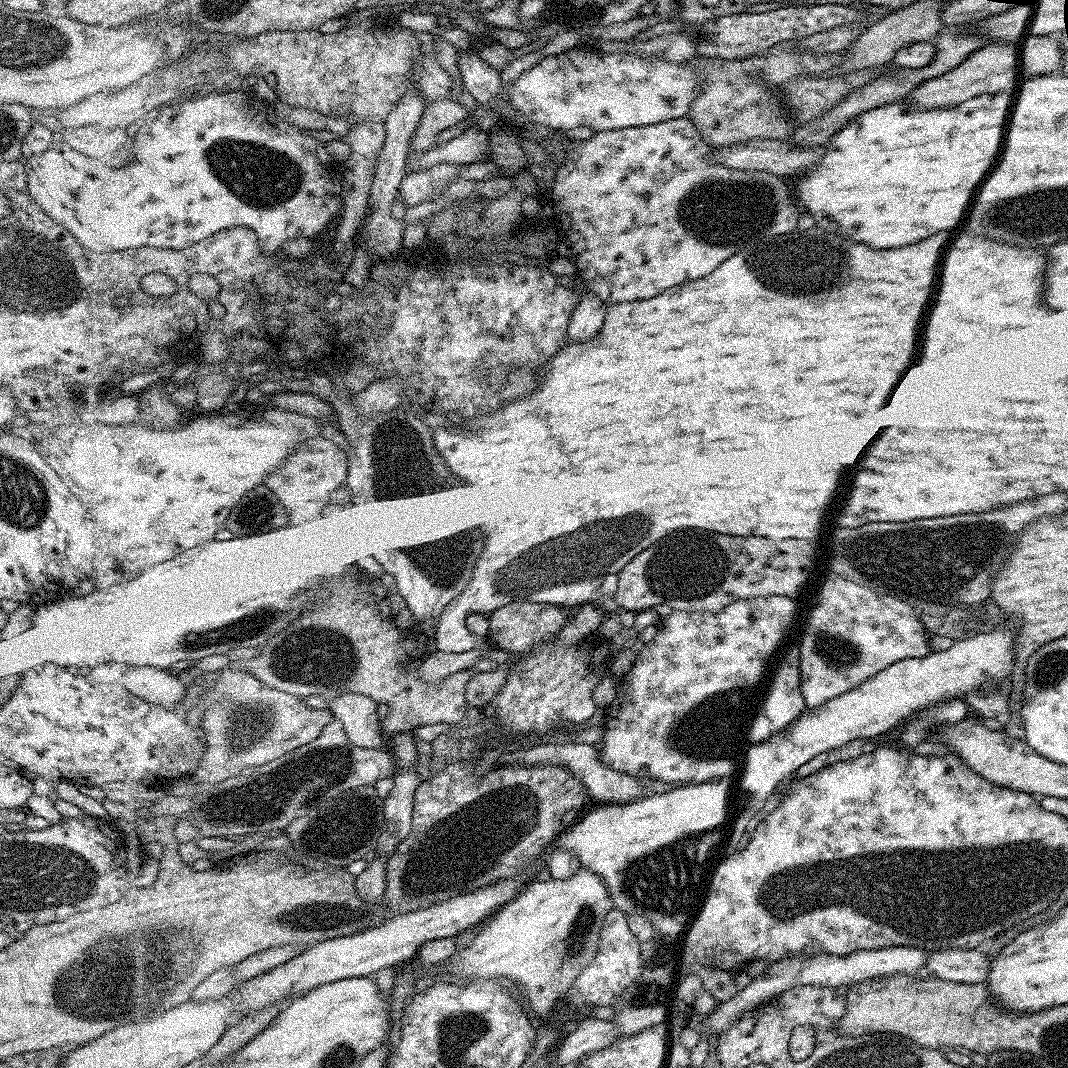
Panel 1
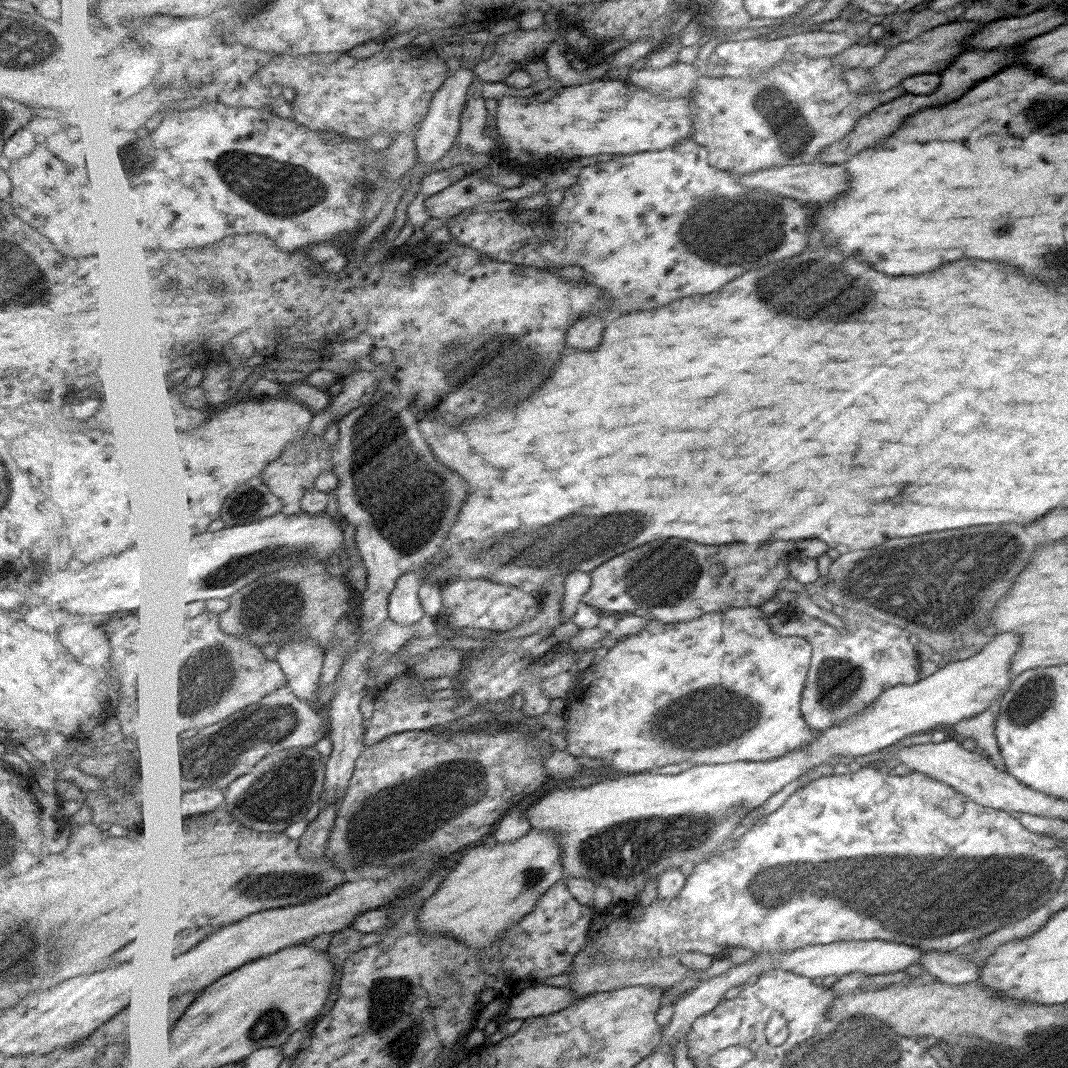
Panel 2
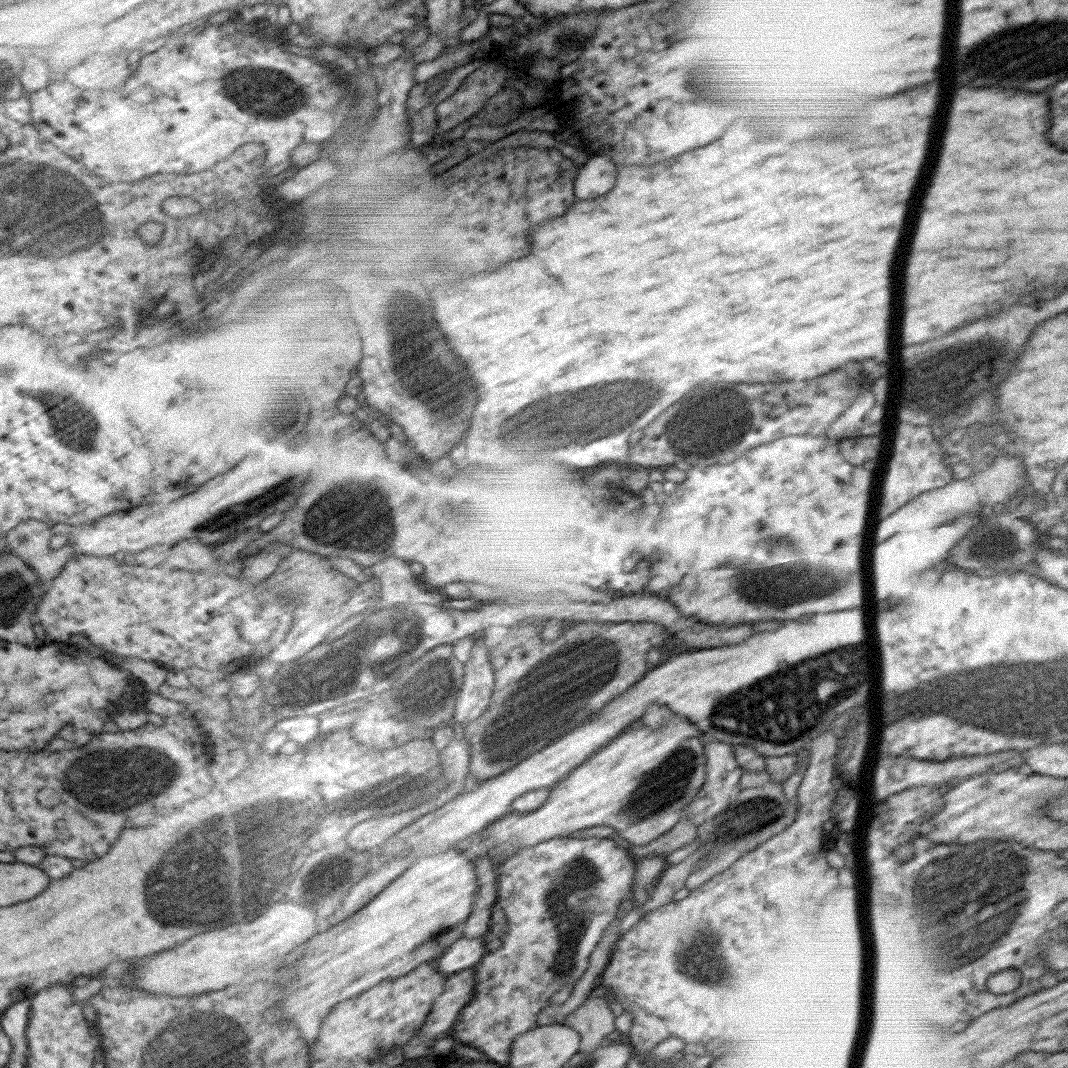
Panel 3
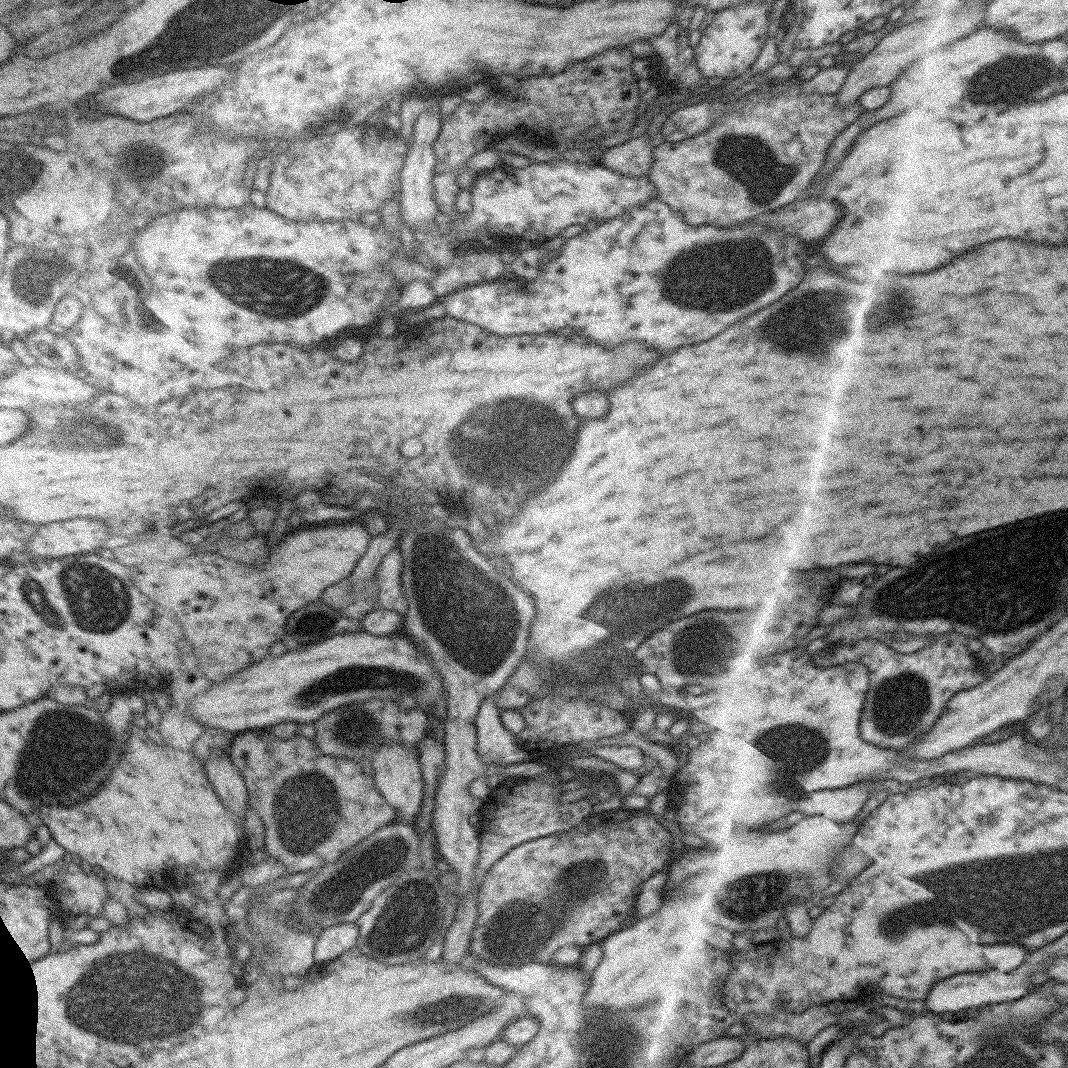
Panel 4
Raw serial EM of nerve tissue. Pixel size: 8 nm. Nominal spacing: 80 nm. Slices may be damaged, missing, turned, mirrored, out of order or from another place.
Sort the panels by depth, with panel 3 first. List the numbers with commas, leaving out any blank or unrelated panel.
3, 1, 2, 4

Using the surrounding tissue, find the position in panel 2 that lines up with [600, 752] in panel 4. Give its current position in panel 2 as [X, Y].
[507, 644]

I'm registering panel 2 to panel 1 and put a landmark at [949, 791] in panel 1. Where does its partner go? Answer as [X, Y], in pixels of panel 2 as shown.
[931, 806]

